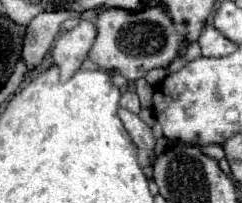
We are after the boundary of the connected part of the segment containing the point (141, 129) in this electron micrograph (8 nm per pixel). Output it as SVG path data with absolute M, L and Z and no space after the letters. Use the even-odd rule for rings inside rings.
M119 108L119 118L125 126L125 130L129 132L131 140L135 142L135 146L141 150L139 152L139 164L143 168L143 172L147 176L151 176L151 158L153 158L153 146L155 146L155 136L151 132L151 128L133 112L127 112L125 108Z

